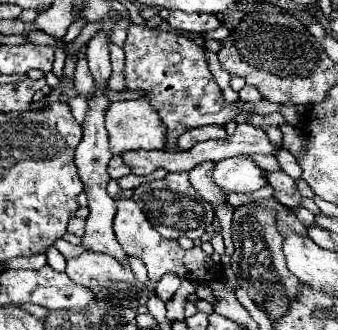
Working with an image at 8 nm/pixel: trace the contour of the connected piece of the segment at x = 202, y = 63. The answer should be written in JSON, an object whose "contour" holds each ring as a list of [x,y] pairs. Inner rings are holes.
{"contour":[[[132,23],[128,27],[128,37],[124,43],[126,53],[126,87],[142,89],[148,93],[152,107],[160,113],[168,129],[168,145],[174,147],[176,139],[194,127],[204,125],[226,125],[234,119],[238,103],[226,105],[220,87],[214,81],[212,71],[208,69],[206,51],[198,47],[188,37],[162,27],[148,27]]]}

